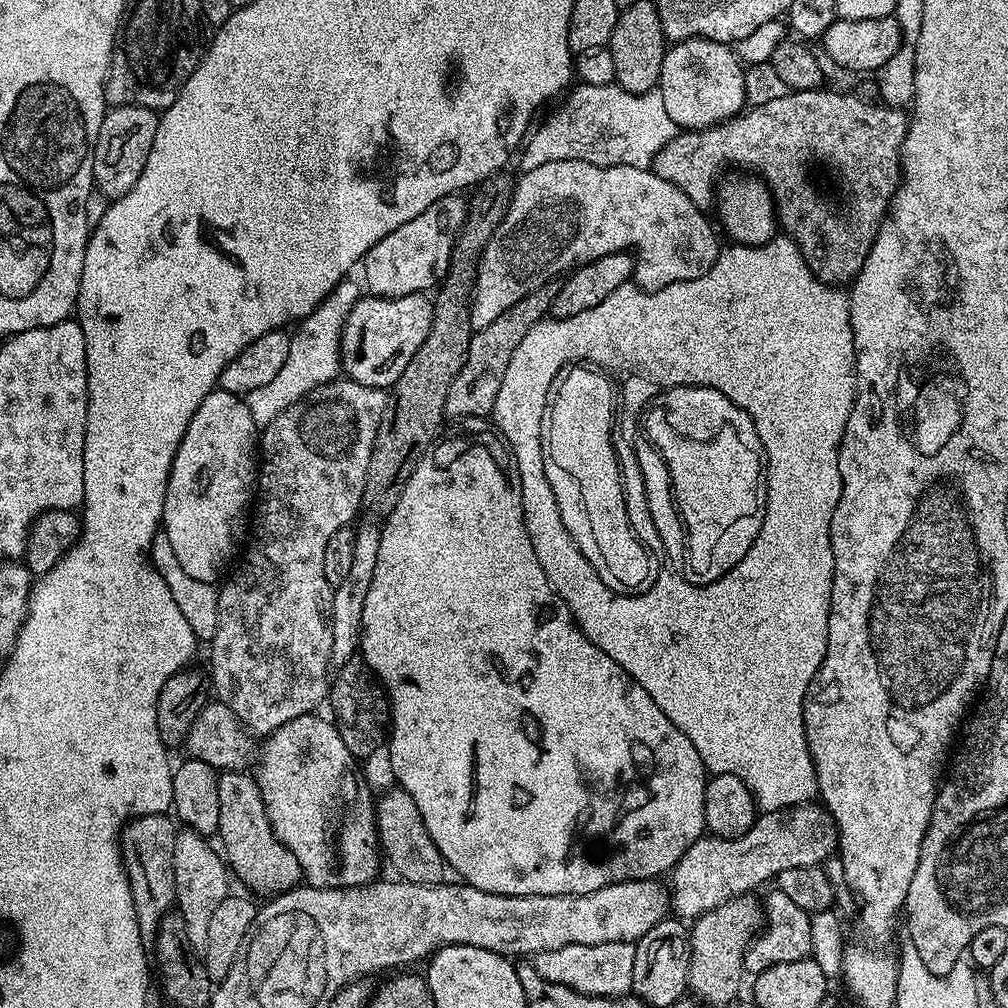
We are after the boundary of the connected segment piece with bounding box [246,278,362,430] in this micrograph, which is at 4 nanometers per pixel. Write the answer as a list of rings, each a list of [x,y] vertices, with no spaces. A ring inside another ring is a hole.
[[[346,278],[341,284],[334,286],[328,297],[295,325],[290,335],[290,355],[286,357],[282,371],[267,386],[261,386],[246,397],[250,418],[254,418],[257,429],[263,430],[270,422],[274,422],[274,418],[278,418],[278,414],[282,414],[282,410],[311,397],[322,385],[331,384],[341,375],[340,339],[344,333],[344,323],[350,310],[354,310],[362,300],[361,285],[357,281],[356,284],[352,278]]]

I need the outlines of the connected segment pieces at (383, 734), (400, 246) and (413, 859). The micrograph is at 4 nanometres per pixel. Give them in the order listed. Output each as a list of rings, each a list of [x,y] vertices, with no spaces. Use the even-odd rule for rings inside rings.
[[[363,658],[346,662],[335,673],[330,684],[330,704],[331,700],[331,715],[334,717],[336,729],[352,756],[366,758],[374,754],[374,750],[385,747],[390,736],[390,705],[384,685],[376,679],[375,672]]]
[[[460,194],[443,196],[434,202],[418,218],[410,218],[398,230],[386,234],[374,247],[364,255],[362,284],[368,288],[373,297],[394,300],[398,296],[409,296],[415,292],[428,294],[443,280],[448,272],[448,264],[452,261],[452,248],[456,244],[456,236],[464,227],[468,218],[468,205]]]
[[[393,786],[387,790],[381,791],[379,793],[380,801],[376,804],[376,832],[380,835],[380,848],[379,851],[382,853],[384,851],[384,856],[388,859],[388,864],[393,868],[395,875],[402,880],[409,880],[411,884],[439,884],[445,879],[444,872],[446,873],[446,865],[442,854],[438,850],[438,846],[434,846],[434,838],[430,838],[430,834],[426,830],[426,822],[422,822],[422,813],[418,811],[418,806],[414,806],[414,798],[410,798],[410,794],[406,794],[406,790],[399,786]]]

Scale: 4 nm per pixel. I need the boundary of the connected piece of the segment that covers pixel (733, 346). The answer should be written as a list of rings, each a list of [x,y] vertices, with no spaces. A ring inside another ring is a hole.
[[[777,234],[771,240],[759,246],[733,243],[732,248],[725,247],[720,257],[710,266],[706,274],[693,280],[683,280],[657,292],[646,292],[636,287],[635,283],[623,284],[610,298],[602,298],[598,306],[590,310],[582,310],[582,314],[574,314],[574,318],[545,318],[535,324],[518,342],[518,350],[514,350],[514,358],[510,358],[510,366],[506,366],[506,375],[502,378],[502,386],[498,386],[498,398],[494,402],[491,415],[496,416],[496,424],[500,427],[499,435],[506,441],[510,455],[514,461],[514,470],[520,476],[522,490],[522,510],[524,511],[524,525],[530,534],[530,542],[534,546],[534,554],[538,554],[538,562],[542,562],[542,570],[546,570],[546,578],[550,586],[570,610],[576,626],[582,630],[584,637],[602,654],[614,658],[618,666],[694,742],[694,750],[702,758],[705,769],[709,773],[734,774],[734,778],[742,778],[756,799],[756,807],[761,813],[779,812],[795,809],[809,803],[811,796],[817,795],[816,767],[806,742],[804,733],[804,696],[808,693],[810,682],[814,674],[822,666],[822,658],[826,654],[828,645],[828,615],[830,614],[830,598],[832,597],[832,575],[834,574],[834,554],[830,546],[830,518],[834,518],[834,510],[840,501],[842,478],[838,458],[840,457],[840,439],[846,430],[846,422],[850,418],[850,410],[856,401],[856,351],[854,350],[854,334],[850,326],[850,310],[848,296],[839,287],[829,286],[813,272],[800,247],[787,234]],[[652,356],[680,356],[680,376],[676,380],[688,380],[686,386],[706,386],[726,394],[730,402],[734,402],[750,418],[756,427],[760,439],[763,455],[772,463],[772,500],[768,500],[768,524],[764,524],[764,532],[760,532],[760,540],[756,540],[756,548],[746,552],[748,560],[740,564],[740,568],[731,568],[724,576],[709,584],[691,584],[675,571],[664,570],[658,578],[652,581],[652,596],[644,596],[644,600],[620,600],[620,596],[612,596],[612,590],[607,588],[598,578],[592,563],[580,555],[580,549],[572,543],[570,530],[566,530],[566,522],[562,522],[562,514],[558,510],[558,502],[554,498],[554,490],[550,490],[550,482],[546,478],[546,462],[542,458],[542,414],[546,410],[546,394],[550,390],[550,382],[554,382],[556,375],[564,368],[577,362],[587,362],[605,373],[612,368],[640,368],[640,372],[652,372]]]

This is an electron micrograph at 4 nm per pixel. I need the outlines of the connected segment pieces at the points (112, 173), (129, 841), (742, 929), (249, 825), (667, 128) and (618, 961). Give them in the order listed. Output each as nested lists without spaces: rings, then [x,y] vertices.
[[[133,104],[121,108],[112,106],[105,111],[92,163],[92,179],[101,194],[109,198],[124,196],[132,189],[134,182],[142,178],[142,170],[154,146],[154,134],[158,134],[159,121],[160,117],[153,109]]]
[[[150,812],[128,821],[124,831],[120,833],[120,854],[124,861],[124,873],[128,875],[138,930],[145,946],[155,945],[160,924],[164,917],[173,911],[176,902],[174,842],[177,831],[177,821],[171,815]]]
[[[733,896],[725,904],[720,904],[691,921],[687,991],[705,1005],[728,1004],[740,992],[740,979],[745,979],[746,976],[744,955],[748,945],[762,928],[762,904],[753,896]]]
[[[224,770],[219,773],[218,782],[218,837],[222,855],[230,869],[249,888],[247,891],[261,892],[264,898],[280,895],[301,883],[302,873],[298,858],[272,833],[260,787],[251,775],[240,770]]]
[[[577,83],[563,100],[564,105],[553,116],[546,117],[537,132],[535,129],[527,137],[519,153],[524,172],[546,166],[546,162],[563,160],[581,160],[603,168],[619,164],[648,168],[658,150],[674,139],[678,131],[674,118],[666,114],[659,87],[634,94],[617,83],[606,86]]]
[[[602,942],[594,946],[585,944],[563,944],[558,950],[542,950],[531,957],[530,963],[546,982],[566,986],[578,994],[587,996],[627,996],[632,992],[634,982],[633,942]]]

